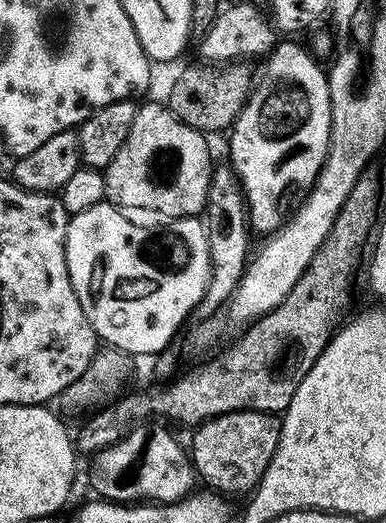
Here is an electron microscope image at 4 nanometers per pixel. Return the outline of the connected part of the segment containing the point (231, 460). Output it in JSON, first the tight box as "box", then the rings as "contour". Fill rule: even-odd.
{"box":[189,410,282,497],"contour":[[[257,410],[221,414],[199,424],[189,442],[191,464],[196,476],[210,490],[225,497],[250,494],[258,486],[276,452],[282,428],[282,418],[276,412]]]}

